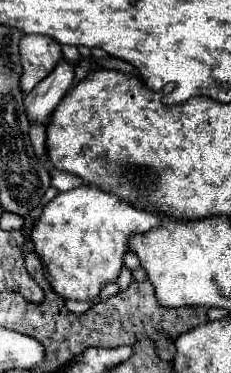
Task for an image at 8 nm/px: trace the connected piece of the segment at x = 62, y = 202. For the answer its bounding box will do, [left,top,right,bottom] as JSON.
[31,186,161,300]

